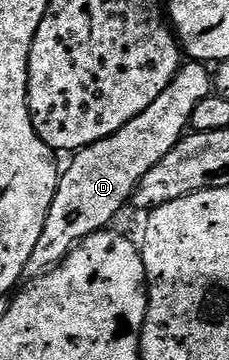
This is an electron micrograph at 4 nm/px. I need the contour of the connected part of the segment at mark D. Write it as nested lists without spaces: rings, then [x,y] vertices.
[[[202,62],[183,63],[172,78],[168,90],[164,90],[164,94],[160,94],[160,98],[156,98],[156,102],[152,102],[148,110],[136,114],[136,118],[132,118],[132,122],[116,130],[116,134],[100,142],[92,142],[92,146],[82,148],[69,157],[70,165],[64,168],[58,177],[56,198],[52,198],[52,206],[44,222],[44,234],[40,234],[39,240],[36,241],[36,250],[32,250],[32,258],[28,258],[26,263],[24,276],[27,281],[37,280],[39,276],[43,276],[44,273],[61,264],[62,259],[93,232],[101,232],[113,225],[110,223],[117,218],[118,211],[125,204],[131,203],[140,178],[144,178],[144,174],[148,174],[148,170],[152,170],[152,166],[156,166],[156,162],[160,162],[164,154],[168,154],[168,150],[175,148],[178,141],[187,135],[192,110],[196,110],[199,102],[212,94],[212,72],[211,69],[206,68],[209,67]]]

